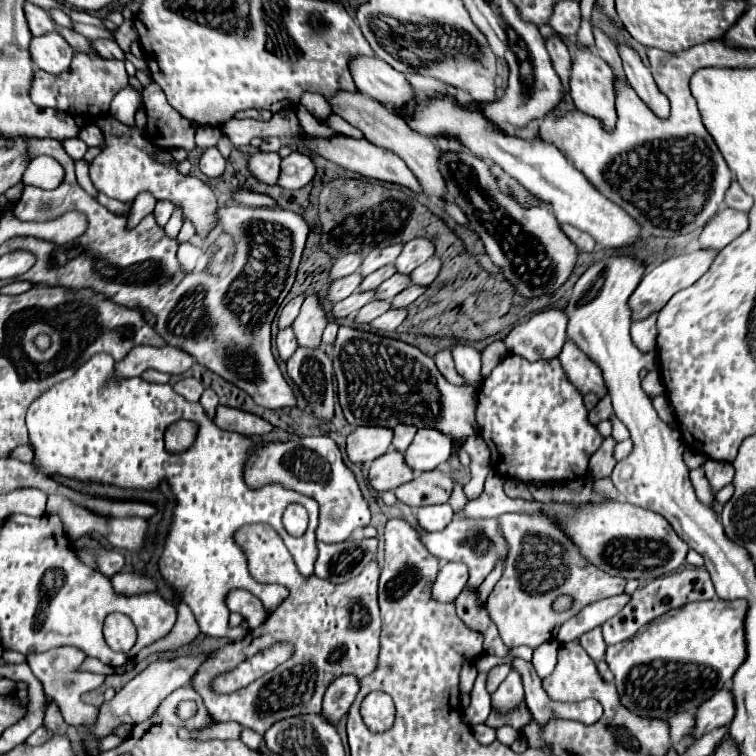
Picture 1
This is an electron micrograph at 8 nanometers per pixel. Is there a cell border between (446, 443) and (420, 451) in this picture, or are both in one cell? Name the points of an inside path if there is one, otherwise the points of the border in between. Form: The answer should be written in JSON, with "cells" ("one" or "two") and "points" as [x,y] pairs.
{"cells":"one","points":[[433,449]]}

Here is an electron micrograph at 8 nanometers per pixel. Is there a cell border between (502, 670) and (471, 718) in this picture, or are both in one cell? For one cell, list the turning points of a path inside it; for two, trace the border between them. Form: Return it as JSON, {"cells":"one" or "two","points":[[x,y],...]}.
{"cells":"two","points":[[487,673],[485,687],[491,695]]}

